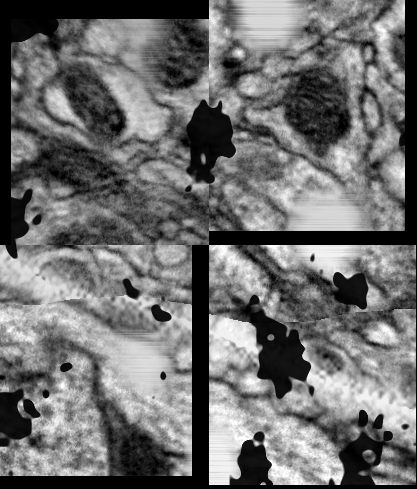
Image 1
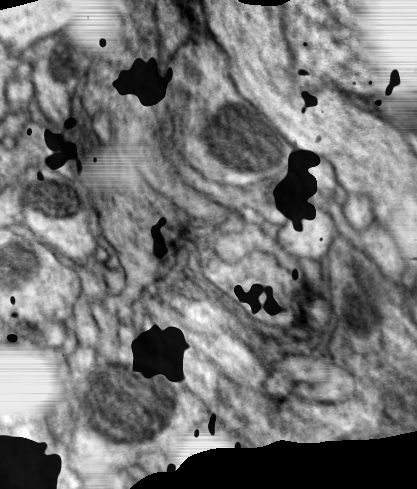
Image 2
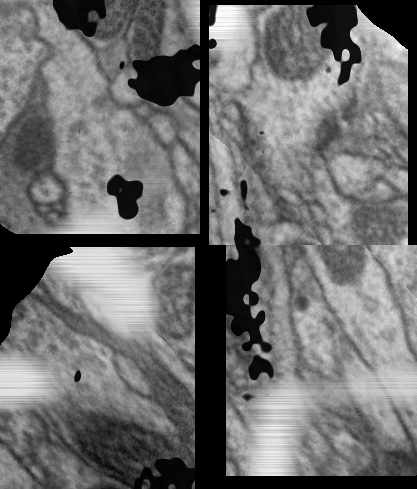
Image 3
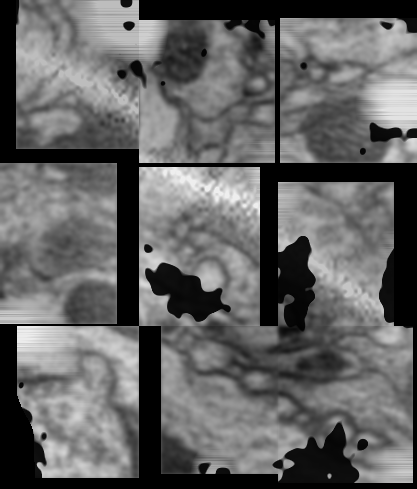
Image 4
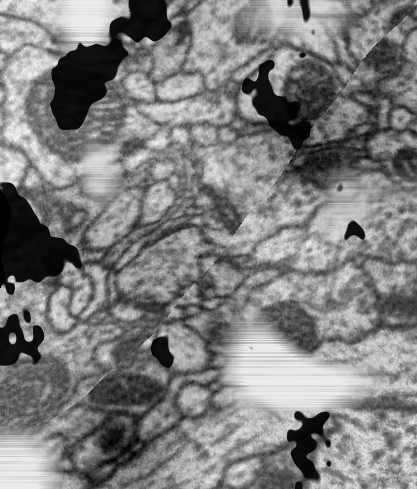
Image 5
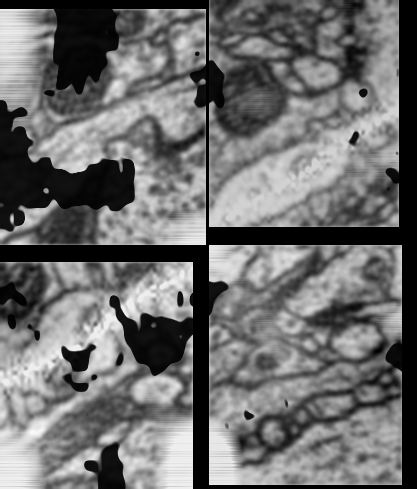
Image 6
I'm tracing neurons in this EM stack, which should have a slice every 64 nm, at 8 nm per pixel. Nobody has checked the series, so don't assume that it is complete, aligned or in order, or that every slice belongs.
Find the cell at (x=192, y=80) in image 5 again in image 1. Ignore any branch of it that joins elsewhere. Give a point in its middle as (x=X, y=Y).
(x=253, y=85)

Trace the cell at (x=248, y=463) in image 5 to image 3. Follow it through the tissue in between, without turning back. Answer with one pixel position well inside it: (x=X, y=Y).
(x=46, y=191)

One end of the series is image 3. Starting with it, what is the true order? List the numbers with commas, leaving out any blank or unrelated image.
3, 6, 1, 4, 2, 5

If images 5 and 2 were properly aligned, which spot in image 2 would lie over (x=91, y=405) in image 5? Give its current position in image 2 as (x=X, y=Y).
(x=381, y=323)

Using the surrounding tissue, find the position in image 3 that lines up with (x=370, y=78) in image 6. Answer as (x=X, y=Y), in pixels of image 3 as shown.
(x=304, y=138)

